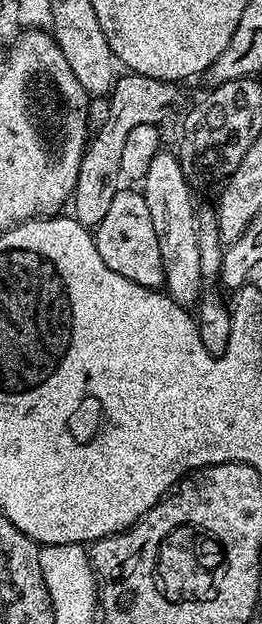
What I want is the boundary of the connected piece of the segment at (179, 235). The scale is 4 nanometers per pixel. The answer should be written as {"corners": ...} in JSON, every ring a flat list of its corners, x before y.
{"corners":[[159,149,148,172,140,179,140,193,148,204,152,224,156,227,156,240,160,244,160,260,164,260,164,290,175,302,189,307,197,303,204,279,200,272,200,244,198,243,199,215,194,215,192,187,186,181,177,153]]}

